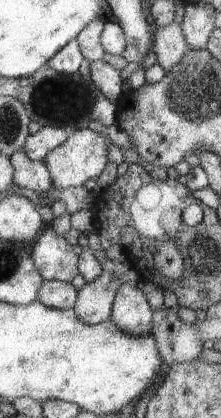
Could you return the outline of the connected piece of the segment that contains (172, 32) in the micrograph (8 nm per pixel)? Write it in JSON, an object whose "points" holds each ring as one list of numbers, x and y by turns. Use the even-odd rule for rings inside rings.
{"points":[[173,22,155,34,155,46,152,46,152,52,155,53,159,66,165,68,166,72,175,69,177,64,182,62,187,50,190,50,190,46,183,34,182,24]]}

